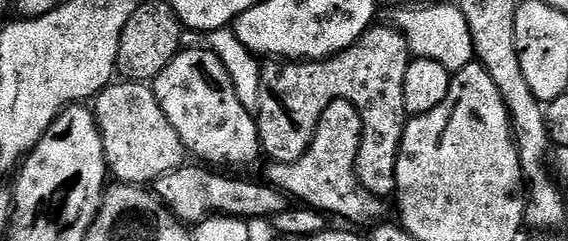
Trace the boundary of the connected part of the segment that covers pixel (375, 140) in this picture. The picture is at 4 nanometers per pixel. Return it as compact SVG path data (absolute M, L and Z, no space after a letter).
M372 25L353 46L341 53L331 55L327 59L314 61L267 61L262 64L261 101L257 112L259 124L259 141L261 151L268 160L277 163L292 163L300 159L309 149L315 136L317 125L321 121L321 113L333 101L347 99L359 108L363 118L363 138L359 141L359 179L373 194L380 197L391 197L395 193L395 174L397 173L397 157L403 134L409 118L405 109L405 69L411 64L411 48L407 46L407 38L398 26L379 27Z

